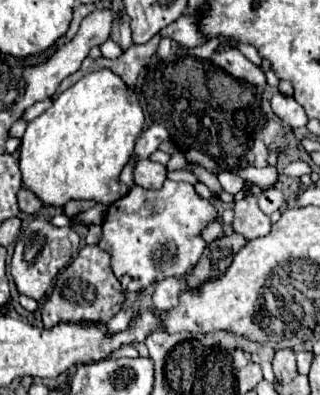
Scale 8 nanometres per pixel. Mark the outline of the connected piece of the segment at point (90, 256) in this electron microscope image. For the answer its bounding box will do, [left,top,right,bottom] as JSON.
[41,244,123,328]

